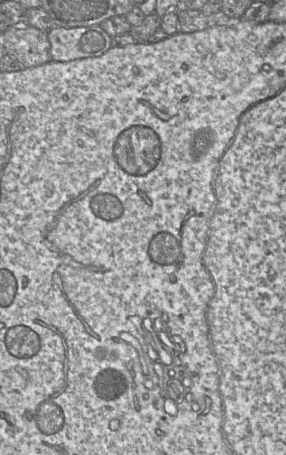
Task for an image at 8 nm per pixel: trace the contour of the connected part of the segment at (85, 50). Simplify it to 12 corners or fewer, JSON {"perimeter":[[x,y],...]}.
{"perimeter":[[100,25],[53,27],[52,61],[98,57],[111,48]]}

